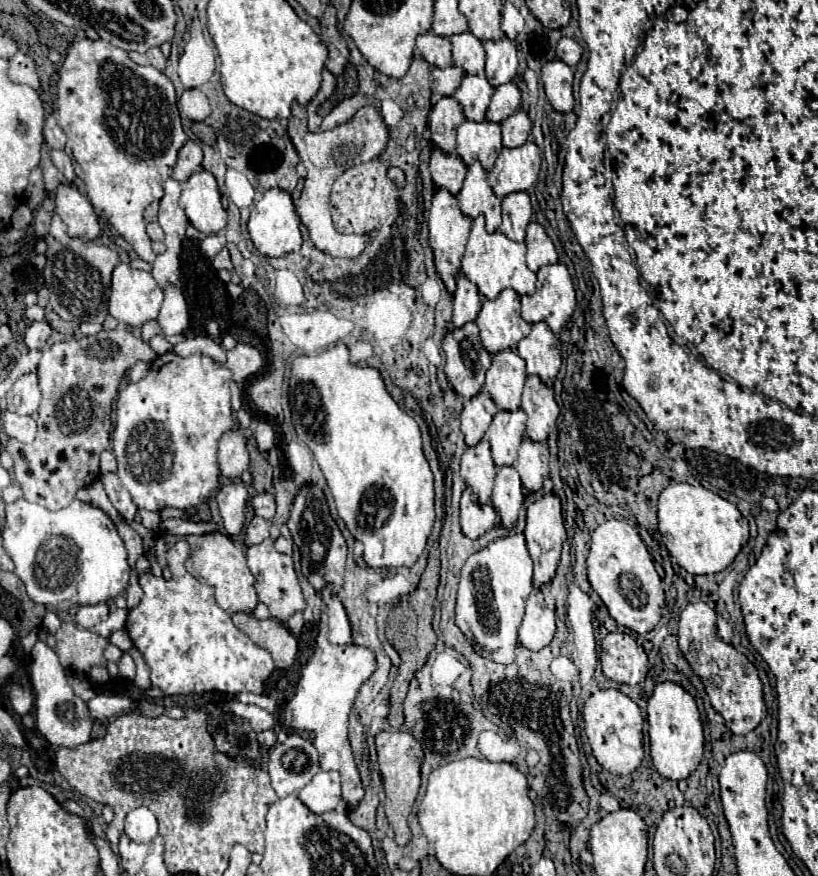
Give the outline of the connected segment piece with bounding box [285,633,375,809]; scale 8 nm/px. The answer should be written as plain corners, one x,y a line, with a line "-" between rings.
325,634
316,638
314,653
301,671
294,697
285,705
285,723
293,729
313,733
313,745
319,753
319,767
323,771
341,773
341,797
349,809
363,799
363,785
355,767
351,745
347,739
347,719
359,687
375,671
375,655
359,645
333,645

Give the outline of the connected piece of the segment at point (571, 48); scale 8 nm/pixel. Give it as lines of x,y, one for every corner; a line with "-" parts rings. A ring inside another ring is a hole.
563,37
557,45
557,59
561,59
563,63
567,63
569,67
577,65
581,59
581,45
569,37

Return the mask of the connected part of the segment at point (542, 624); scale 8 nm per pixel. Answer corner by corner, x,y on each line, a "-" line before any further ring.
533,591
527,599
525,619
519,627
519,643
529,651
547,647
555,635
555,613
543,603
541,591

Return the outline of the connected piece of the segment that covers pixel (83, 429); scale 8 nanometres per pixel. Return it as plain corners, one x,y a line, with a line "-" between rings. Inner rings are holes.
125,325
91,337
67,339
43,351
37,367
43,395
37,419
37,439
29,445
17,439
9,439
7,443
23,499
57,511
75,499
77,489
97,481
99,455
111,447
111,409
119,385
131,365
141,359
153,361
155,357
157,353
143,339
131,335

